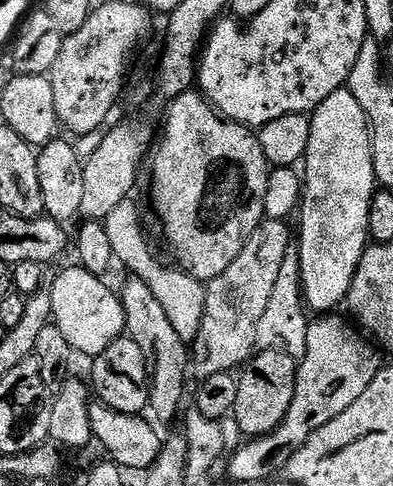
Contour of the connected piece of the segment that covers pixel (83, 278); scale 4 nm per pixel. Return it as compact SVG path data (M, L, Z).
M74 264L62 270L54 278L54 286L49 287L52 300L52 322L63 336L70 350L79 350L82 354L93 356L104 352L114 341L123 337L126 317L122 299L105 286L101 277Z

